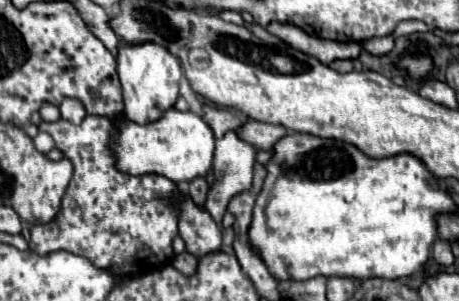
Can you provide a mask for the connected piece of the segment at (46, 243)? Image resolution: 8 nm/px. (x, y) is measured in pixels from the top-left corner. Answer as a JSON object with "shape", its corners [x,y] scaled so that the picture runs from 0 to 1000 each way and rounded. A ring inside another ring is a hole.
{"shape":[[[185,385],[185,399],[172,419],[146,399],[89,405],[85,432],[107,439],[115,452],[120,492],[129,492],[155,532],[163,571],[137,651],[133,704],[124,711],[124,724],[107,744],[68,751],[72,837],[85,850],[102,850],[124,831],[142,831],[194,857],[211,890],[237,897],[246,917],[307,917],[329,897],[364,884],[359,870],[377,857],[373,797],[386,784],[386,698],[355,664],[329,664],[329,658],[368,658],[373,645],[386,645],[390,638],[386,611],[338,578],[277,585],[259,571],[251,558],[251,512],[242,498],[242,452],[251,439],[251,405],[242,405],[242,392]]]}

